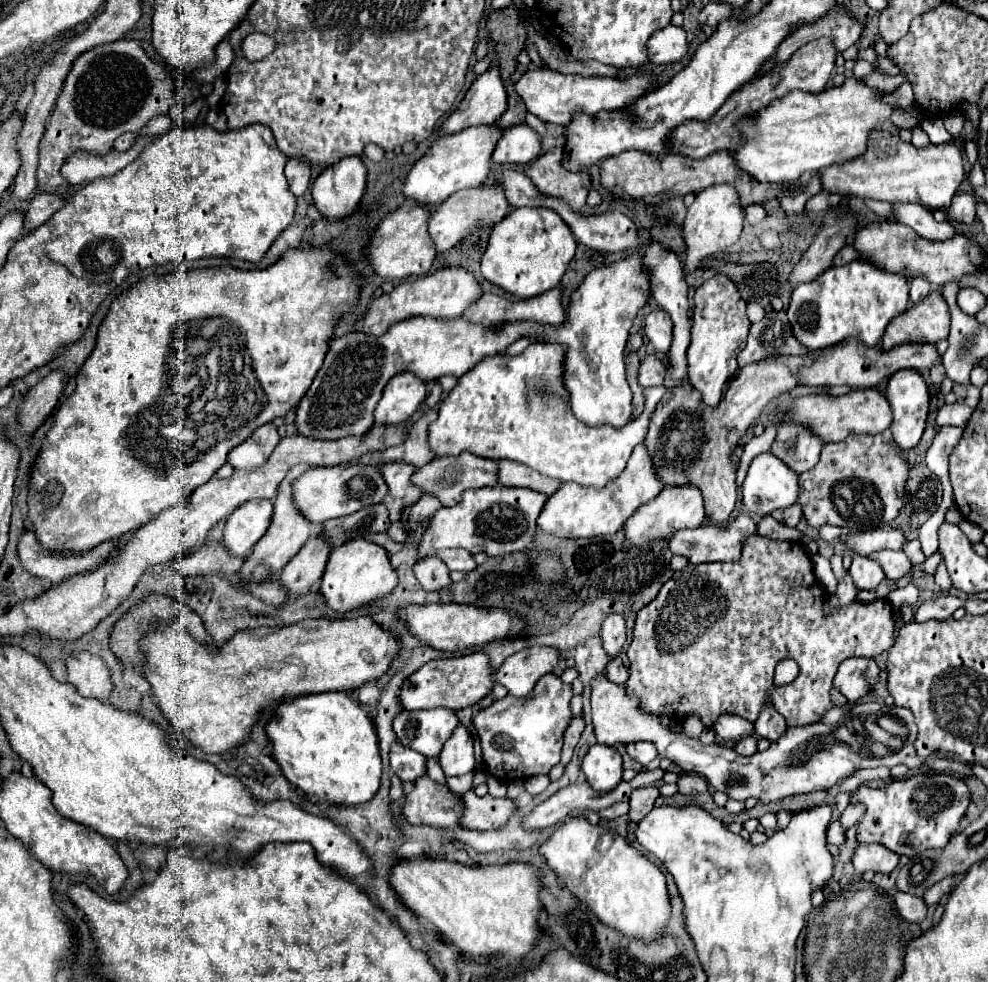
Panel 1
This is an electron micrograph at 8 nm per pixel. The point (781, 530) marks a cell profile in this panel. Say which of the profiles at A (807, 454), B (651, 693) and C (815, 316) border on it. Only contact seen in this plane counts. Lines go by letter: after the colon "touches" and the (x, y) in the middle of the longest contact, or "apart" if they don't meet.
A: apart
B: touches (776, 539)
C: apart

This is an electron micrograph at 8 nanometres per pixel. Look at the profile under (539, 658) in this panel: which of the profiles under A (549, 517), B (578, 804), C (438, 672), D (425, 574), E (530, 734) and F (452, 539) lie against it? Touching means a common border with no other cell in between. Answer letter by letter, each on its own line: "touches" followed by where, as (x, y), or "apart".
A: apart
B: apart
C: touches (492, 676)
D: apart
E: touches (532, 688)
F: apart

